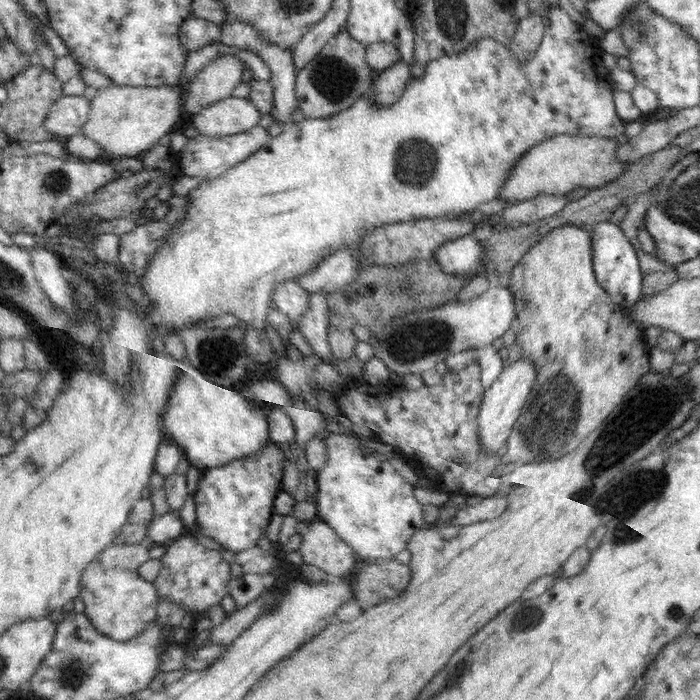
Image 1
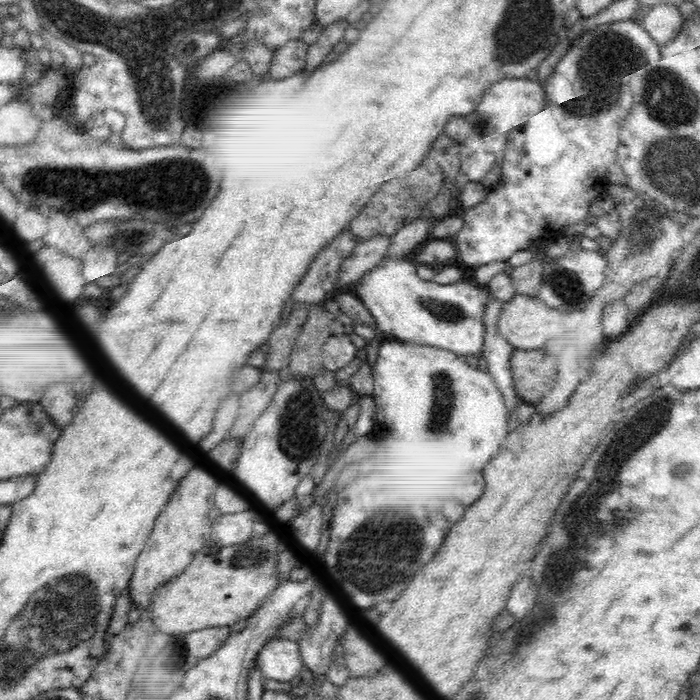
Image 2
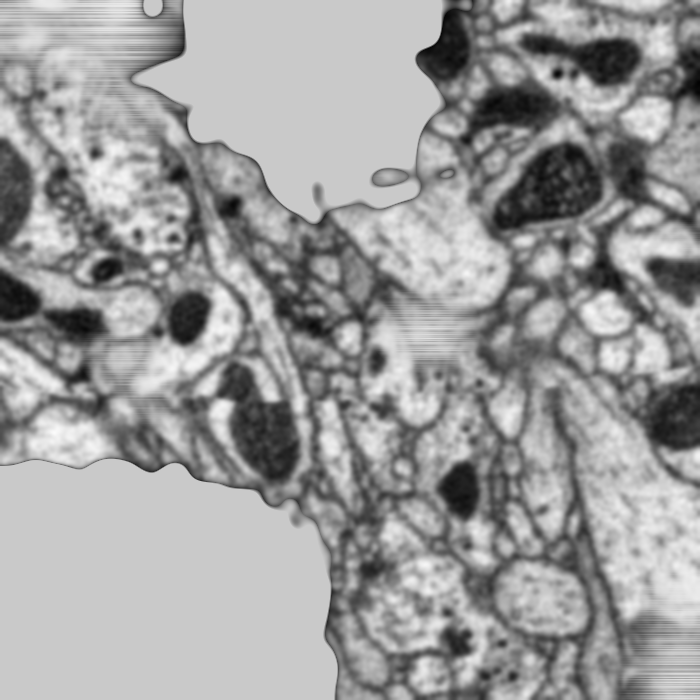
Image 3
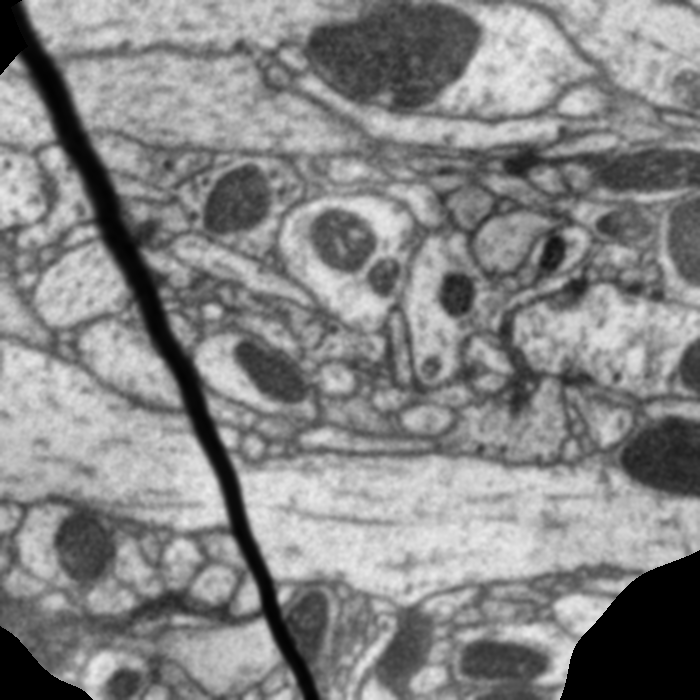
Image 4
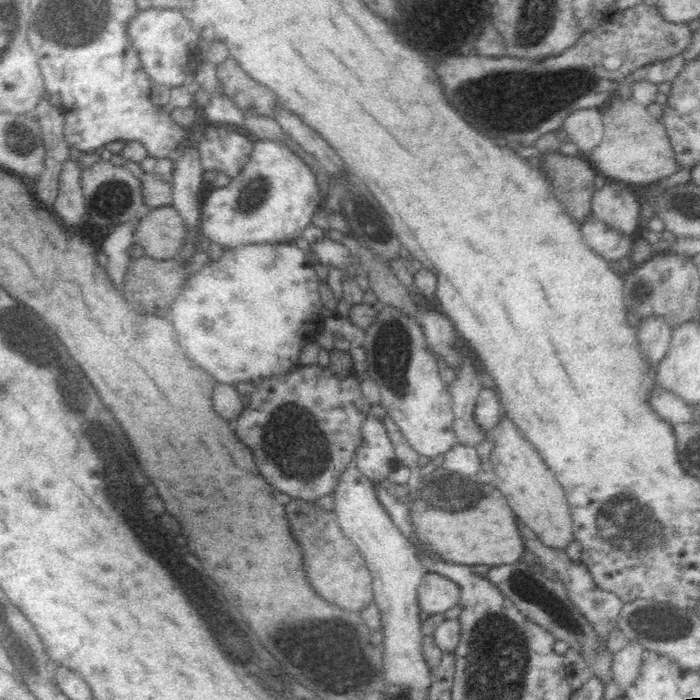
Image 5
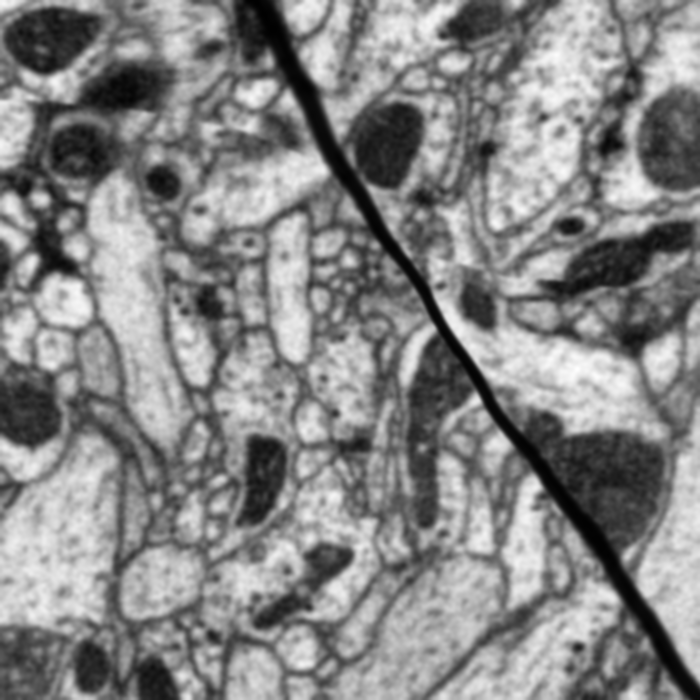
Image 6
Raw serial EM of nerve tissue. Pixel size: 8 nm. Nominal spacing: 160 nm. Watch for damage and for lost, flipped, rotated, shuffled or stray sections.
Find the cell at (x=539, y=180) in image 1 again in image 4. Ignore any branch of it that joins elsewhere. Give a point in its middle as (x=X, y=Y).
(x=122, y=358)

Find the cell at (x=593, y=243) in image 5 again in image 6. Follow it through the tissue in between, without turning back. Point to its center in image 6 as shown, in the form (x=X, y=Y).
(x=54, y=350)

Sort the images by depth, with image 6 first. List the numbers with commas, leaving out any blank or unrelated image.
6, 3, 4, 2, 5, 1

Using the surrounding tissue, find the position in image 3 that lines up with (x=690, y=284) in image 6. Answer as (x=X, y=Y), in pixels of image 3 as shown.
(x=0, y=345)

